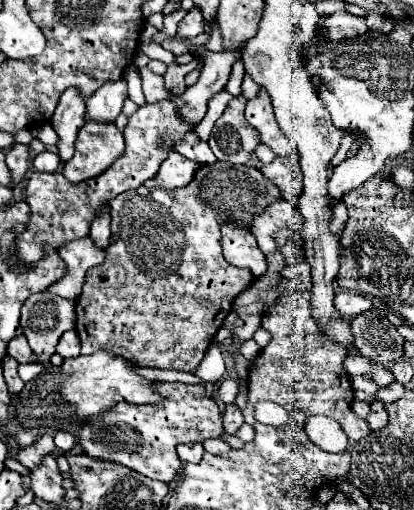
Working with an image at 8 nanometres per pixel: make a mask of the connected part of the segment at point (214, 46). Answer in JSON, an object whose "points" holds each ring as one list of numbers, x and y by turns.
{"points":[[216,18,211,20,210,25,212,28,211,38,205,44,205,47,207,47,209,51,221,52,223,51,223,41,222,41,220,28,219,28]]}

